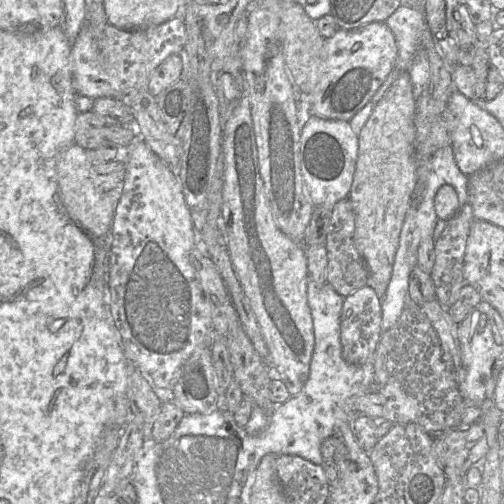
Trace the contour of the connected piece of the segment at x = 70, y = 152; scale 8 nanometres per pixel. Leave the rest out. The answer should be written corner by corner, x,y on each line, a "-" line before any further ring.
75,143
61,150
54,160
55,194
63,208
76,219
91,234
108,233
112,224
116,203
122,192
121,187
115,187
109,193
99,191
91,177
92,165
85,149

